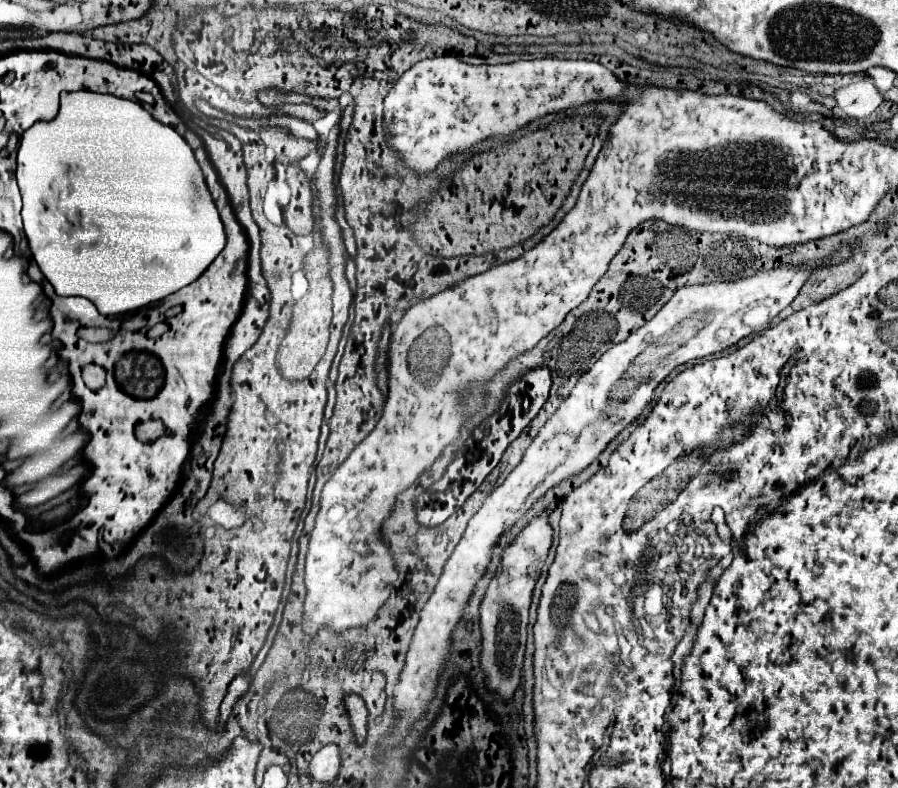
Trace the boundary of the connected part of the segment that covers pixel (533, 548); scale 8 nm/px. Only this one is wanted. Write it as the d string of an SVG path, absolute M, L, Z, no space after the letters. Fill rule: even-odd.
M540 514L532 518L508 546L504 546L502 560L480 604L480 630L482 630L480 662L486 674L488 688L498 692L502 698L512 698L514 690L520 684L520 666L524 662L524 648L526 648L528 608L534 584L540 576L550 544L552 544L552 526L548 522L548 514Z

